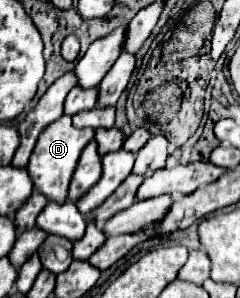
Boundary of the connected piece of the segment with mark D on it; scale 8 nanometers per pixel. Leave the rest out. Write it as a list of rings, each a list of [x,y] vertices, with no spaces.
[[[63,115],[61,119],[57,119],[53,125],[49,125],[49,129],[45,129],[45,133],[41,133],[41,137],[37,139],[37,149],[33,149],[33,157],[27,165],[27,173],[33,181],[33,187],[47,199],[53,203],[65,203],[67,199],[67,187],[71,181],[71,175],[75,171],[75,165],[79,161],[81,149],[93,139],[93,129],[75,129],[71,125],[71,117]]]

